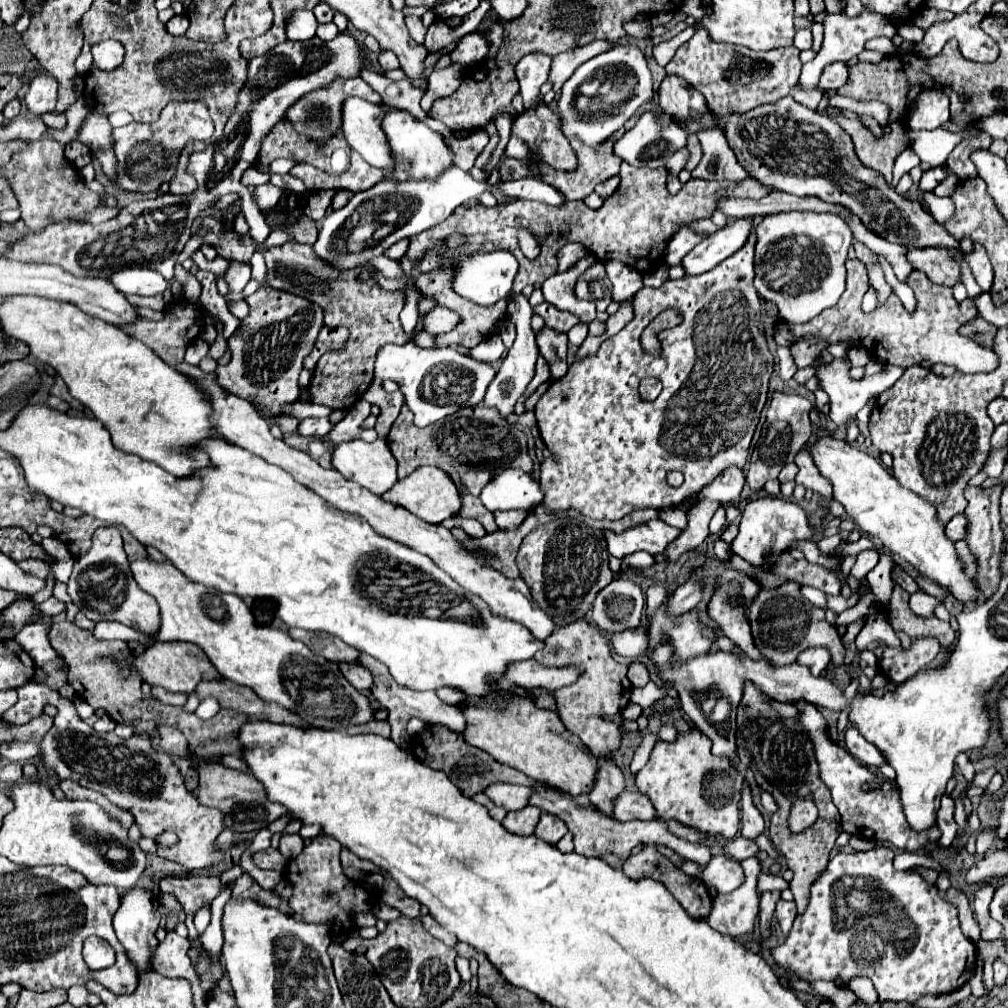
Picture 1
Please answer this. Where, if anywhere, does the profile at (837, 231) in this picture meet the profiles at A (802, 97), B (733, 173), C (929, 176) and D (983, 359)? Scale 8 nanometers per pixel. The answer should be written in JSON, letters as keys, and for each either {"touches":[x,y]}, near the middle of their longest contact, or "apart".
{"A":"apart","B":"apart","C":"apart","D":{"touches":[845,284]}}

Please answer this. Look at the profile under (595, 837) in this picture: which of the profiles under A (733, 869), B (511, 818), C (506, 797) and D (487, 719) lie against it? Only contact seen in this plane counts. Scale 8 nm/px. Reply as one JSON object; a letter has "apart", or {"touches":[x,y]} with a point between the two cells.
{"A":{"touches":[707,864]},"B":{"touches":[535,805]},"C":{"touches":[530,795]},"D":{"touches":[556,786]}}

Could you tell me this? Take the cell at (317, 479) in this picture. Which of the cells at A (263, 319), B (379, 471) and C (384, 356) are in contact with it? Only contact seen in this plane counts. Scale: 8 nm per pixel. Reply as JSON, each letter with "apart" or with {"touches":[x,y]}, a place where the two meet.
{"A":{"touches":[229,390]},"B":{"touches":[356,483]},"C":"apart"}

